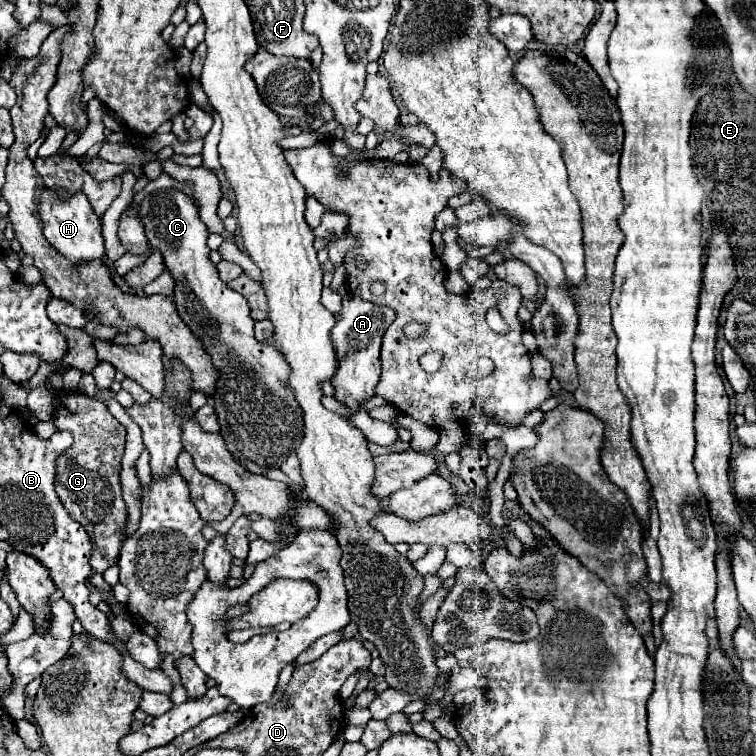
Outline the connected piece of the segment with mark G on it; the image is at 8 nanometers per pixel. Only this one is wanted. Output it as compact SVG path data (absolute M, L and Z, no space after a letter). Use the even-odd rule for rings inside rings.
M59 391L55 395L53 425L57 431L69 431L73 435L71 449L57 457L55 491L67 509L67 513L83 525L93 543L91 567L95 573L103 573L117 563L123 527L127 521L127 509L121 499L121 457L125 447L125 427L109 413L103 401L89 397L81 391Z

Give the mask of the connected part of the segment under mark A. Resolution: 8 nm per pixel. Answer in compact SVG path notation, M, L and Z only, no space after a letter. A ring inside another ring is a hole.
M345 295L343 307L335 315L337 323L331 331L333 345L339 357L339 369L333 375L331 383L335 387L335 399L345 403L351 411L357 411L359 405L373 395L373 387L379 381L381 375L381 337L387 331L387 327L395 319L395 311L385 305L373 305L369 301L363 301L359 295Z

